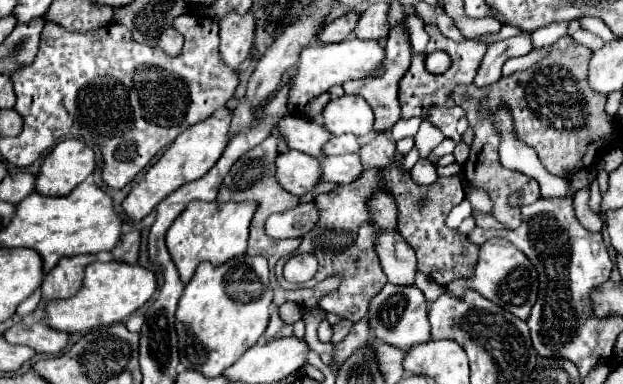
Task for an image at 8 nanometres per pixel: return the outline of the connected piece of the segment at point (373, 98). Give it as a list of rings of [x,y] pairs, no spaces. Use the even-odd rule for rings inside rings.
[[[405,20],[397,22],[397,26],[391,28],[391,34],[389,34],[387,44],[385,44],[385,52],[387,52],[387,56],[385,56],[383,68],[379,68],[373,76],[367,76],[367,78],[361,78],[361,80],[351,80],[351,82],[343,84],[346,95],[363,96],[369,102],[369,106],[375,112],[375,130],[377,132],[391,130],[391,126],[401,118],[397,90],[399,90],[399,80],[403,78],[403,74],[411,66],[411,42],[409,42],[409,30],[405,28]]]

